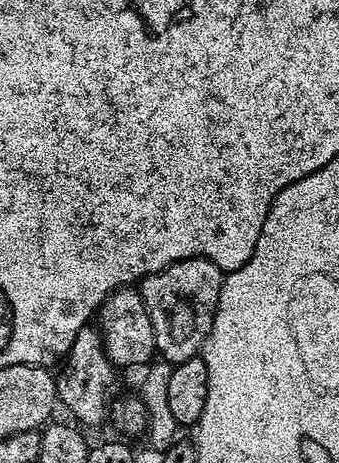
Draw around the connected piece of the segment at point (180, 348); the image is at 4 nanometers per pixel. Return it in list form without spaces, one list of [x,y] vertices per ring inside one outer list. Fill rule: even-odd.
[[[185,258],[141,279],[140,293],[148,308],[154,349],[165,361],[177,364],[199,357],[216,316],[224,272],[207,258]]]

